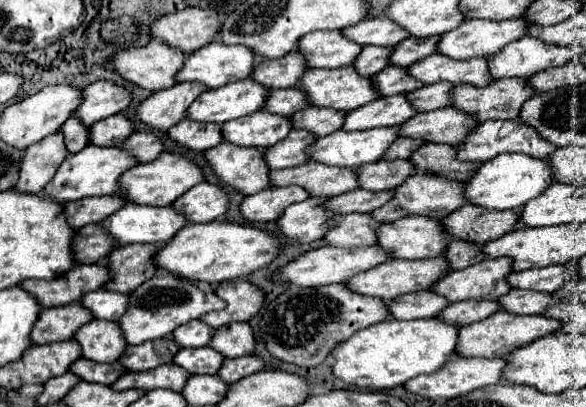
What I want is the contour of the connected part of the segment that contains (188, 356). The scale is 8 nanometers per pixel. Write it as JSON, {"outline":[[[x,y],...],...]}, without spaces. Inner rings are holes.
{"outline":[[[180,348],[174,356],[174,364],[188,370],[190,374],[216,374],[224,356],[212,348]]]}

